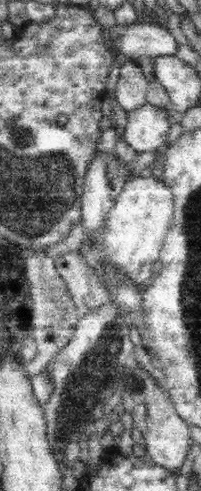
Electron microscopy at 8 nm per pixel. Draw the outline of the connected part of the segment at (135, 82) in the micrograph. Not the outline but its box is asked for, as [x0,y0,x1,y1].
[115,61,147,114]

